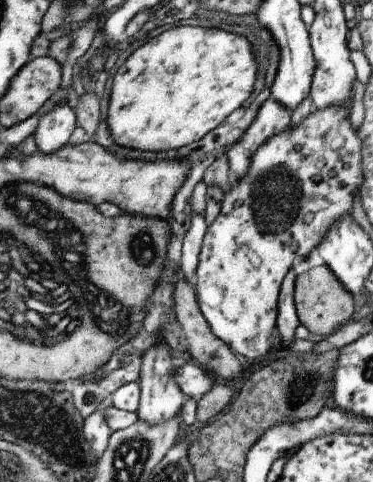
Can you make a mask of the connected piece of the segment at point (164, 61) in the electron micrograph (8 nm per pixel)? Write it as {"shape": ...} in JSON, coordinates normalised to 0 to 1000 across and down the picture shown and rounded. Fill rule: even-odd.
{"shape":[[[499,52],[434,60],[397,89],[359,95],[359,108],[306,158],[287,230],[303,293],[319,303],[402,315],[475,311],[536,293],[592,261],[676,197],[692,160],[692,127],[665,85],[611,64]]]}

